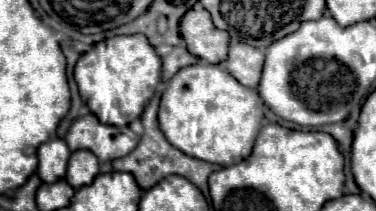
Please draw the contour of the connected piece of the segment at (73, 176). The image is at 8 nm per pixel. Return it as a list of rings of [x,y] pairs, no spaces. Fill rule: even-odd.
[[[80,150],[74,152],[68,160],[68,172],[66,172],[66,180],[68,184],[72,184],[72,188],[82,188],[92,184],[92,180],[98,176],[98,160],[96,156],[92,156],[92,152],[88,150]]]

